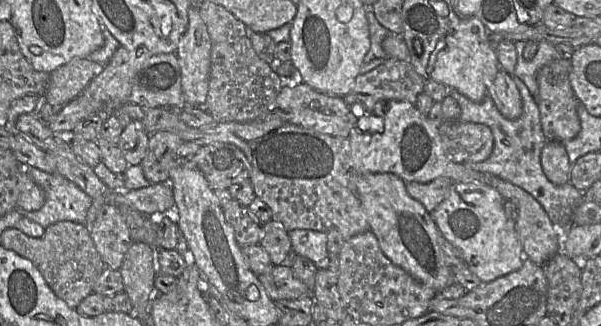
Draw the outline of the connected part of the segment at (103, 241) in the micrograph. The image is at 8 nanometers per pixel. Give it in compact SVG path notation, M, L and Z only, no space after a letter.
M103 205L90 233L106 268L120 270L132 244L129 228L120 208L116 205Z

